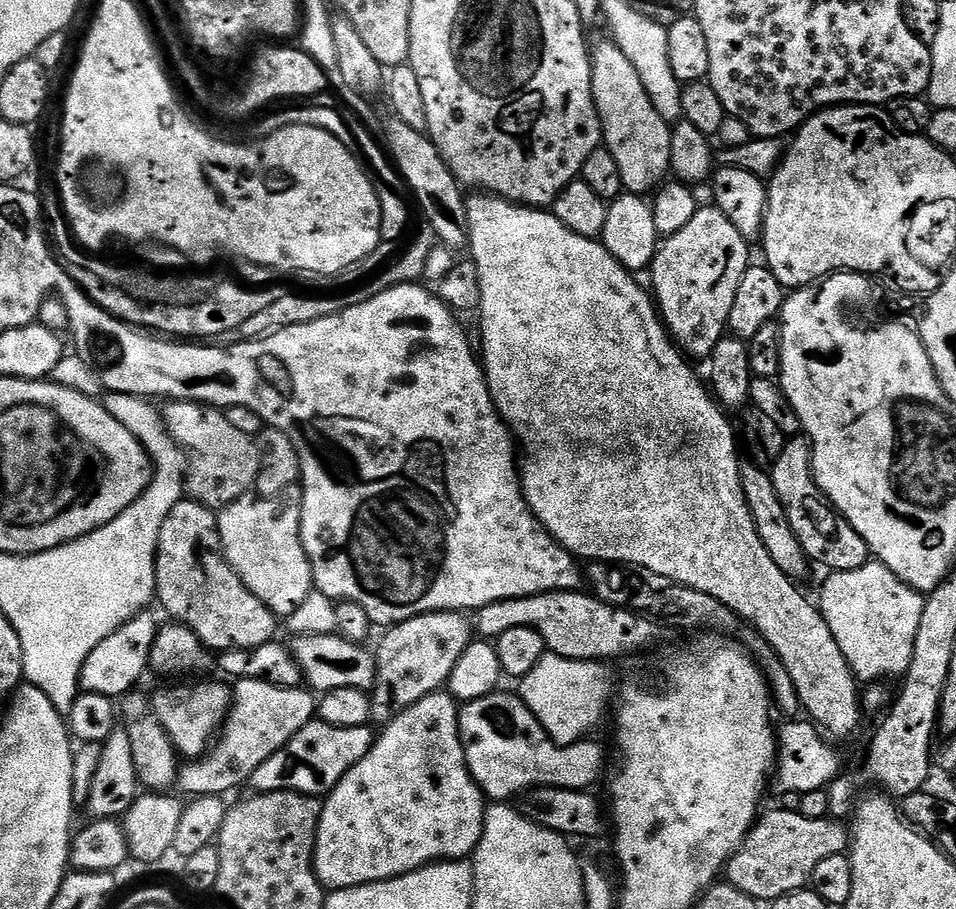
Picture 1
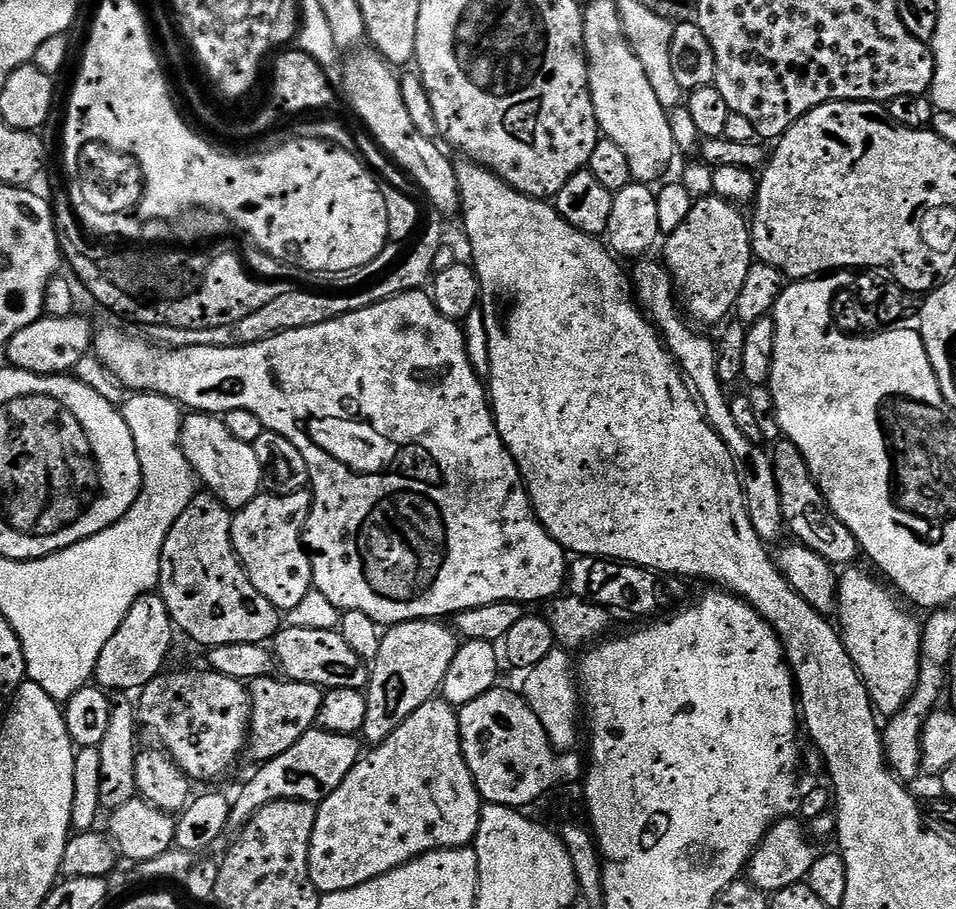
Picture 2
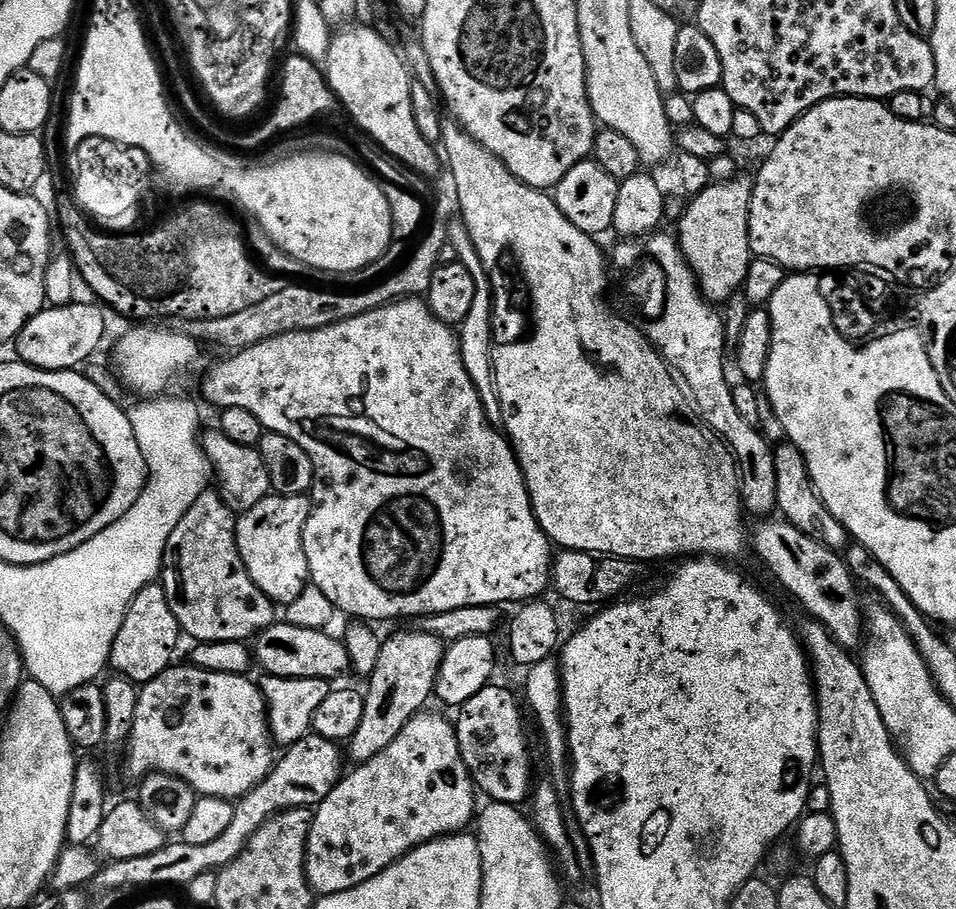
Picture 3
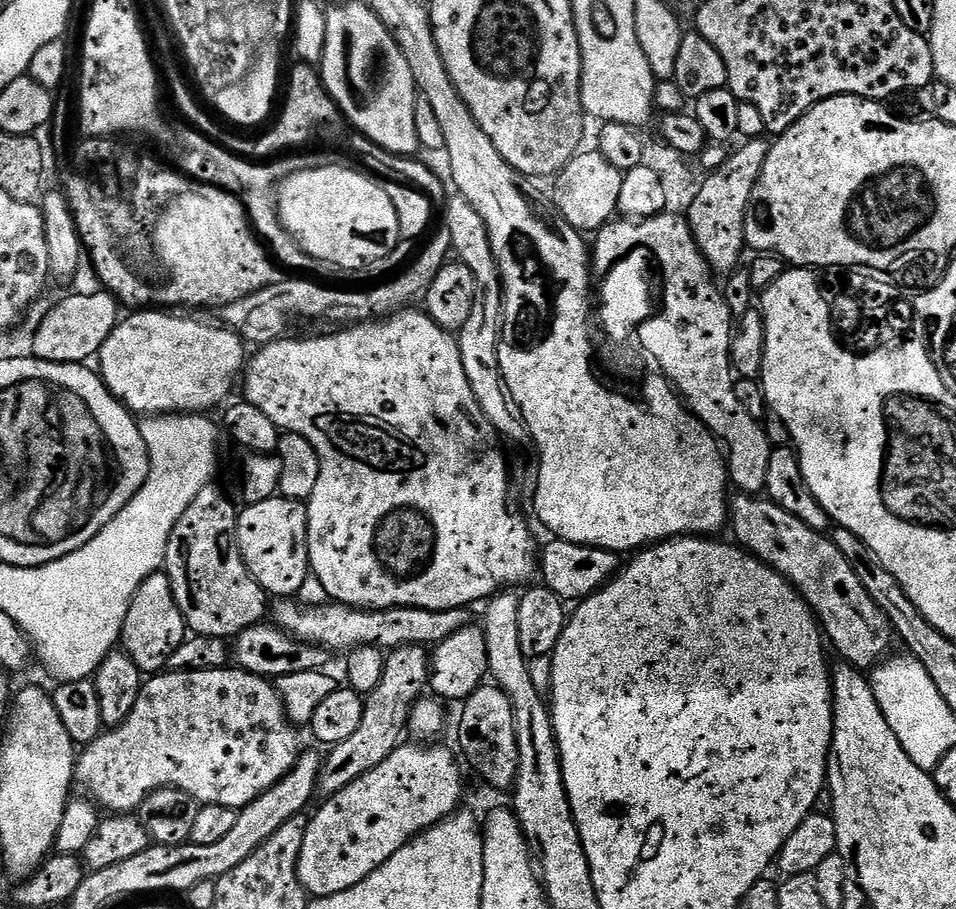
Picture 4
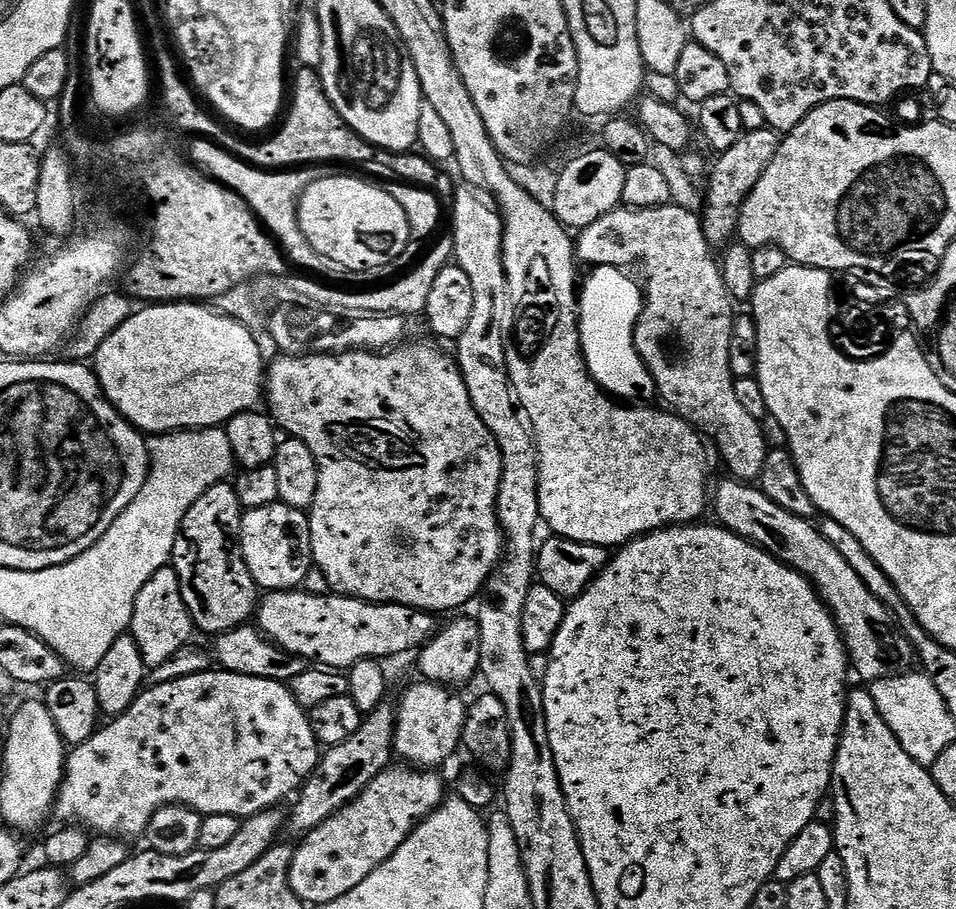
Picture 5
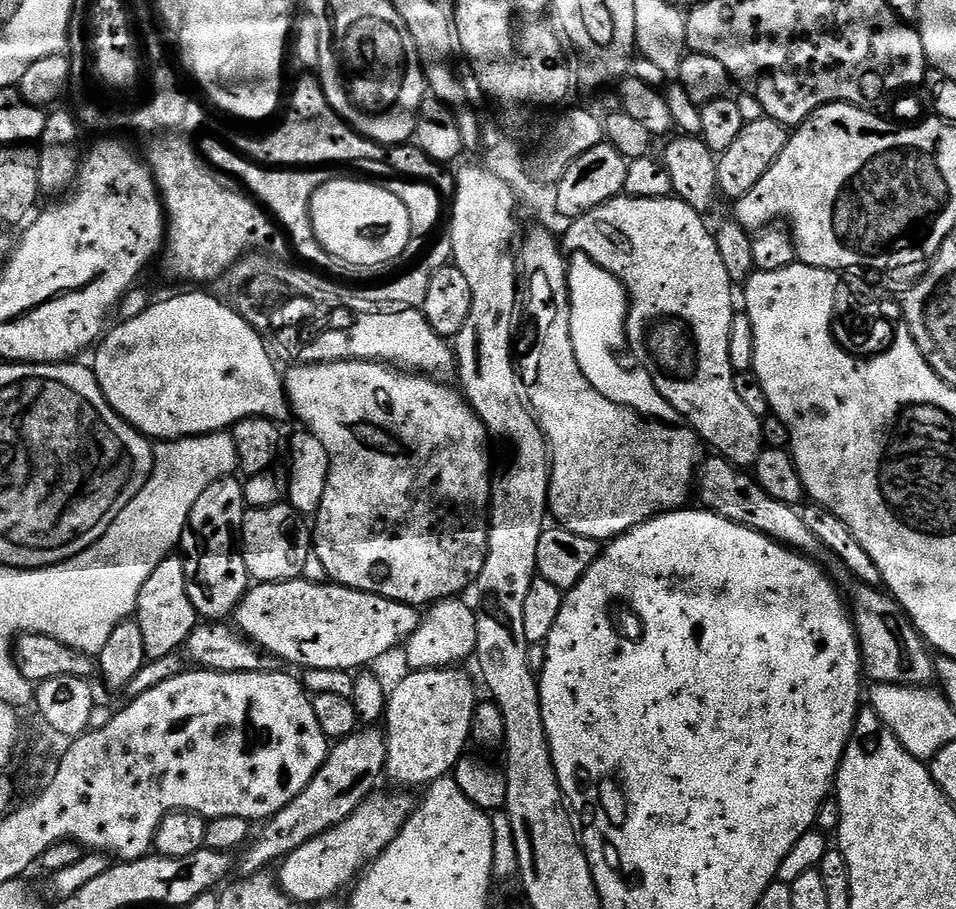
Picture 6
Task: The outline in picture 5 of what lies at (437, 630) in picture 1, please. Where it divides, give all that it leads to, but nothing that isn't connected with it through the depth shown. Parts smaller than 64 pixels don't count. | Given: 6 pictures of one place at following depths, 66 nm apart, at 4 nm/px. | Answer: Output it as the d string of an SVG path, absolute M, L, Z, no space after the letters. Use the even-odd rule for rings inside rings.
M385 702L365 715L362 726L358 726L358 731L351 738L328 748L321 755L318 767L304 781L295 797L297 800L292 808L292 816L290 812L290 828L292 824L293 830L299 834L312 832L322 826L326 818L358 798L358 794L362 794L362 790L366 790L366 786L370 786L370 782L374 782L374 778L378 778L378 774L382 774L393 763L395 733L396 713L391 703Z

